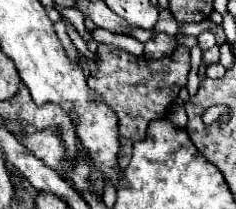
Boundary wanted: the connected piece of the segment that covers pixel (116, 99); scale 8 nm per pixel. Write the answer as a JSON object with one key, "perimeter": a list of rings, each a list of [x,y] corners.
{"perimeter":[[[98,45],[96,49],[96,75],[88,77],[88,87],[94,89],[104,101],[116,111],[120,121],[120,169],[126,169],[132,155],[132,143],[142,141],[146,137],[146,125],[152,119],[160,119],[166,115],[168,105],[178,97],[174,87],[182,89],[186,85],[190,73],[190,49],[180,45],[168,59],[150,59],[146,55],[134,57],[128,51],[114,45]]]}

